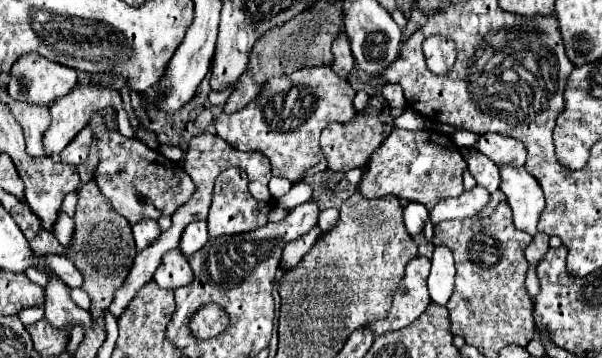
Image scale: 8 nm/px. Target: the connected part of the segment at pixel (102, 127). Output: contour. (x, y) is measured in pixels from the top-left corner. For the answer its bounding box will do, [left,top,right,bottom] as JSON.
[89,111,195,225]

